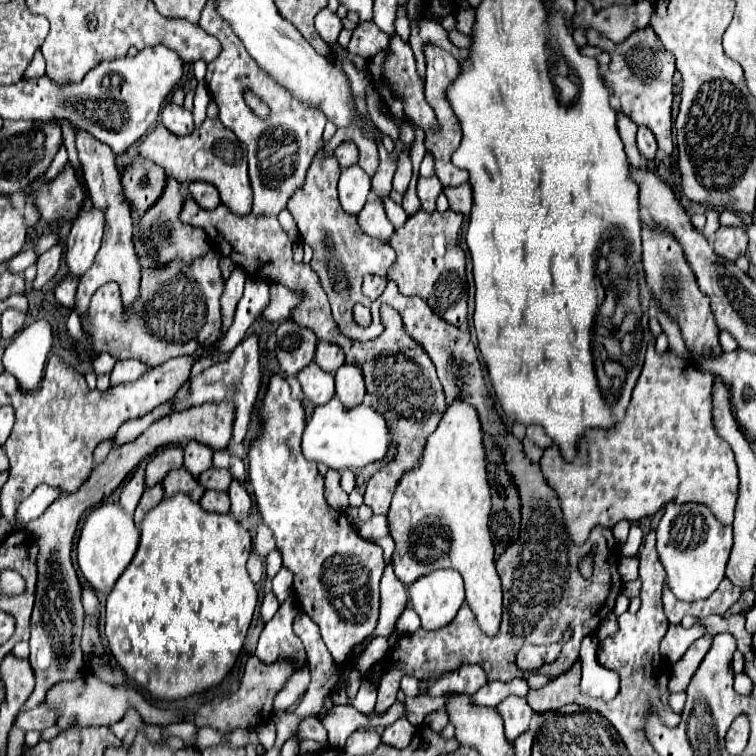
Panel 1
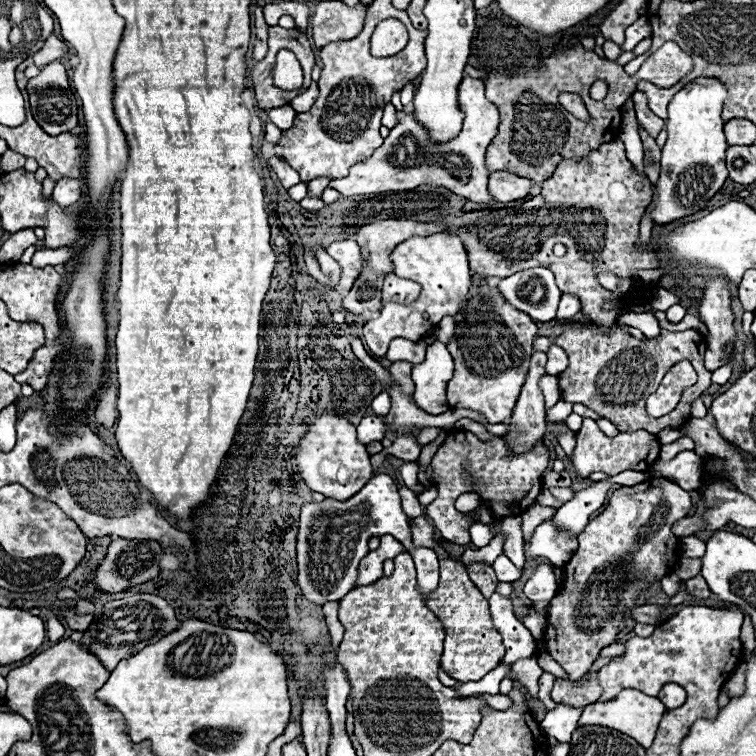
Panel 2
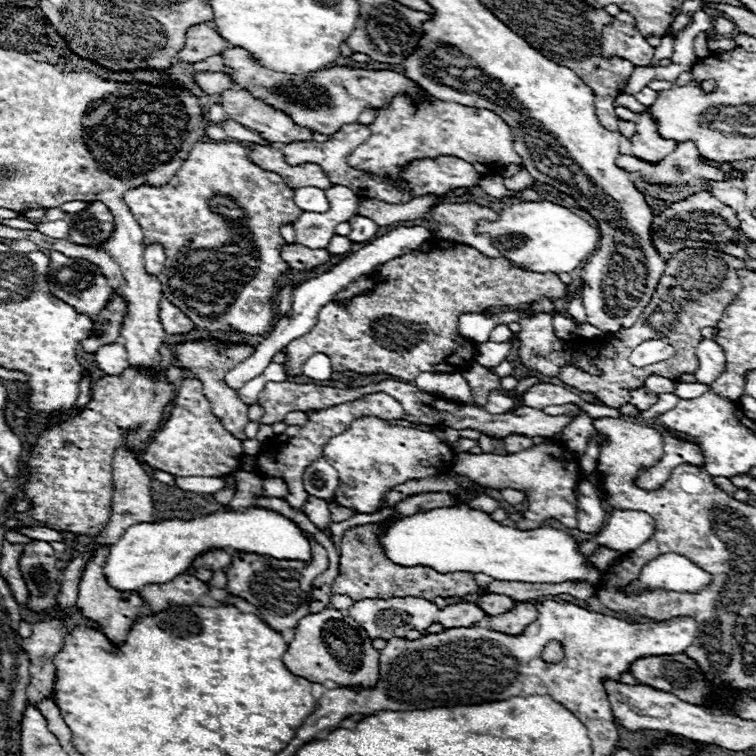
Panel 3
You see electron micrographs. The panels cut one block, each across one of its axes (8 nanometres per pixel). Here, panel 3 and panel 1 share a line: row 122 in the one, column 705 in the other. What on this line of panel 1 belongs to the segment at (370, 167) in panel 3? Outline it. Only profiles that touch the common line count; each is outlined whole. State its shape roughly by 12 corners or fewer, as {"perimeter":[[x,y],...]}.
{"perimeter":[[648,342],[624,422],[540,460],[572,540],[668,502],[734,518],[716,376]]}

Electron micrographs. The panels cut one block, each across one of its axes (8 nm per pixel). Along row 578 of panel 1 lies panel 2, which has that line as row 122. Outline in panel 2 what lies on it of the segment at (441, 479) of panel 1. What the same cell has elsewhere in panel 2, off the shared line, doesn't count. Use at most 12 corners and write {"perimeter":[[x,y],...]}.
{"perimeter":[[466,76],[462,132],[430,144],[414,116],[328,186],[342,196],[436,184],[474,204],[488,194],[498,108]]}

